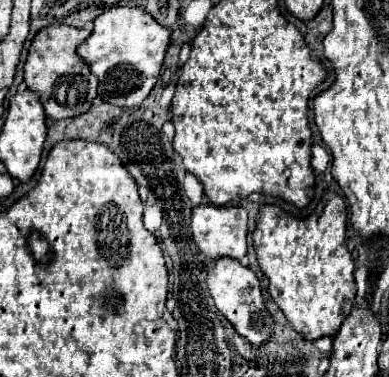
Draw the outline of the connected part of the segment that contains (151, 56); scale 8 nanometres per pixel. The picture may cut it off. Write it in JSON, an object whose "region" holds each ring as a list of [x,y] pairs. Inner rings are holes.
{"region":[[[117,5],[95,19],[95,29],[79,47],[79,55],[99,79],[99,95],[103,101],[119,107],[139,107],[159,79],[169,45],[171,31],[159,25],[147,11]]]}

